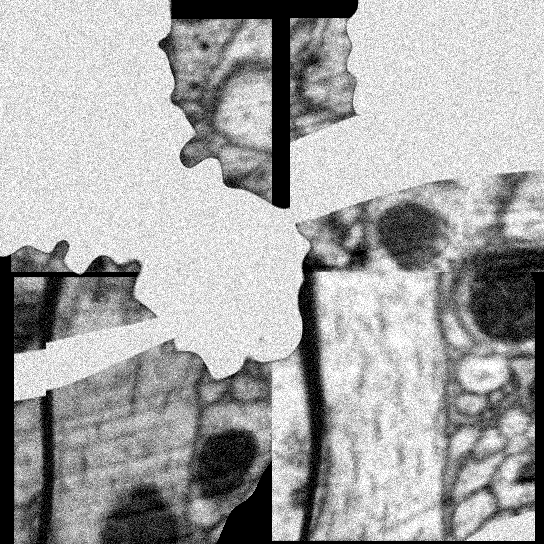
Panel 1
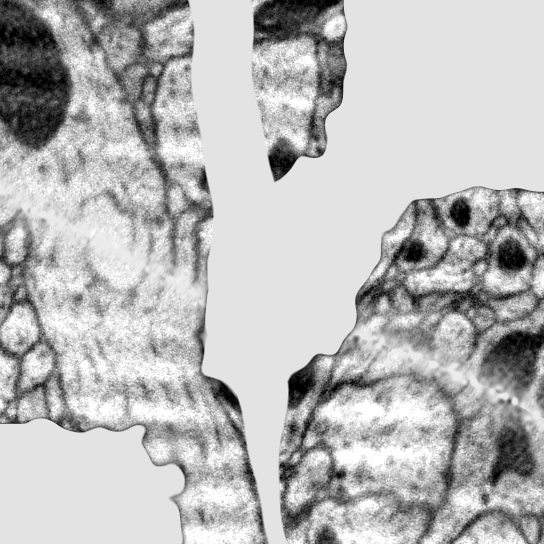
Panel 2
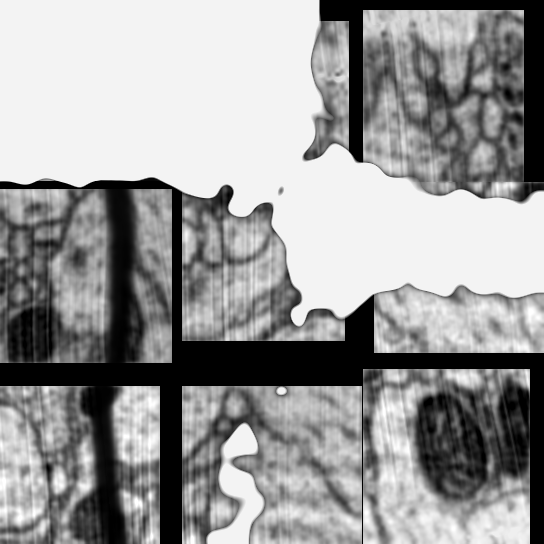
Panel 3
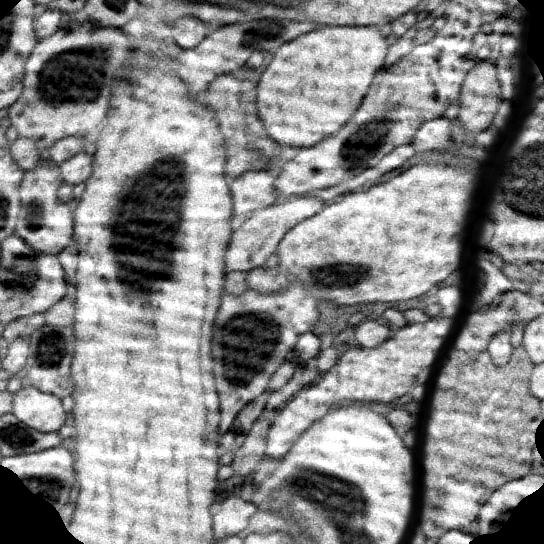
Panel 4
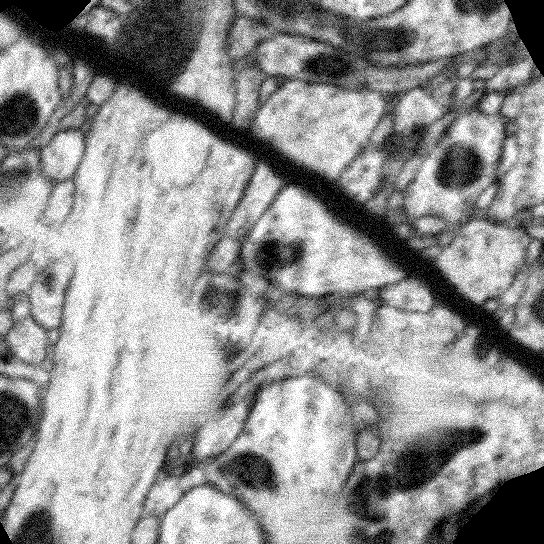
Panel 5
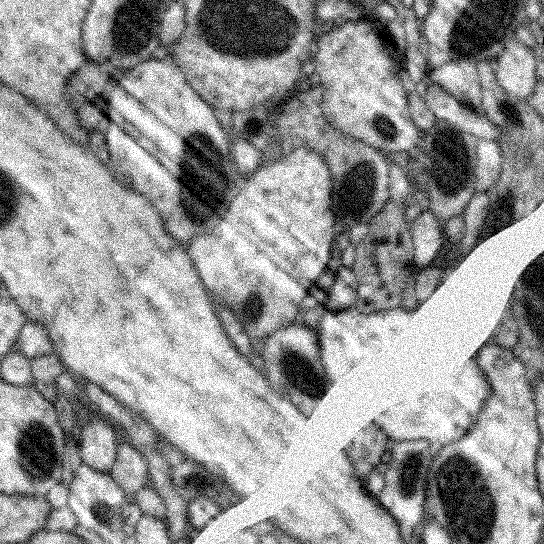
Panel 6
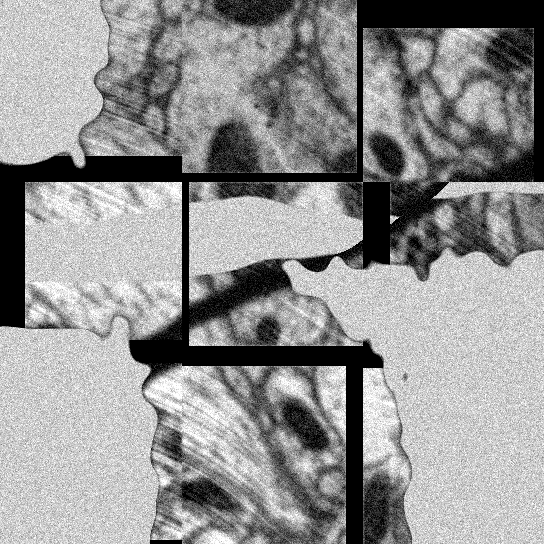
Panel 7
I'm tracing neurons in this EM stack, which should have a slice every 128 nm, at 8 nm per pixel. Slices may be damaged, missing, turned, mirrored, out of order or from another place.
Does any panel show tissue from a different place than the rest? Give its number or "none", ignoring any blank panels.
none

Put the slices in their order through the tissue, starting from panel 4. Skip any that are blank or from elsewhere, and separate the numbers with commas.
4, 5, 2, 1, 6, 7, 3

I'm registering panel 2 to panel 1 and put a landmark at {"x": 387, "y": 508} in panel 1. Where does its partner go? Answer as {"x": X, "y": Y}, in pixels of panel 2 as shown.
{"x": 124, "y": 338}

